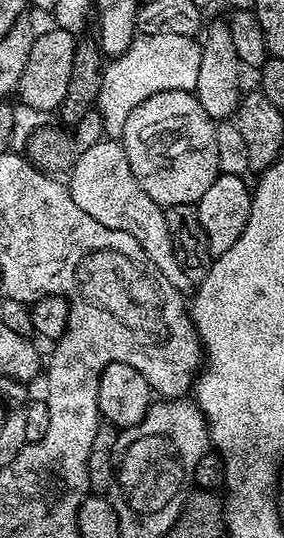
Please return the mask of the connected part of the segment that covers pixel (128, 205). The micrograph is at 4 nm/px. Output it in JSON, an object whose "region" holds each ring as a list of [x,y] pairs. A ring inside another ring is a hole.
{"region":[[[106,137],[92,145],[75,161],[68,171],[68,186],[72,193],[72,201],[88,213],[88,217],[96,217],[100,225],[108,225],[108,229],[120,229],[136,241],[140,241],[140,249],[148,253],[152,265],[172,281],[177,291],[186,293],[191,290],[192,281],[180,258],[174,235],[168,229],[168,221],[164,208],[152,201],[144,189],[140,189],[140,181],[132,173],[132,165],[128,165],[128,157],[121,142]]]}

